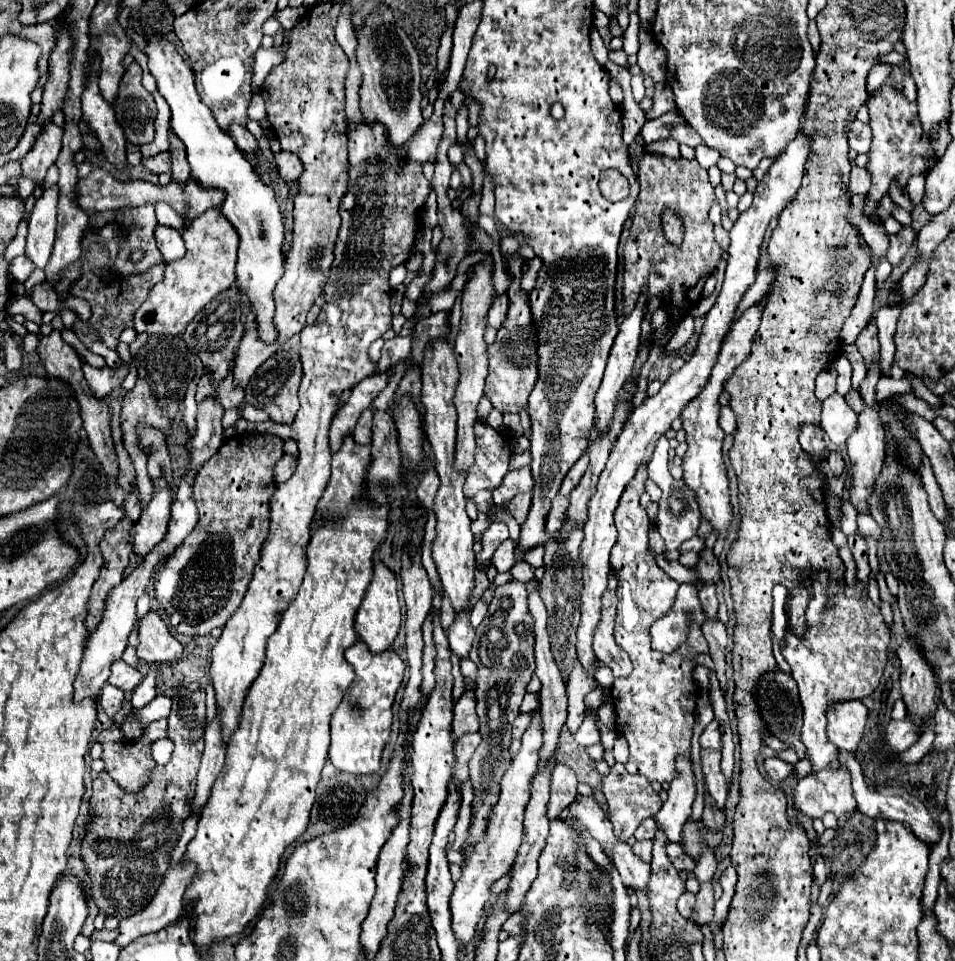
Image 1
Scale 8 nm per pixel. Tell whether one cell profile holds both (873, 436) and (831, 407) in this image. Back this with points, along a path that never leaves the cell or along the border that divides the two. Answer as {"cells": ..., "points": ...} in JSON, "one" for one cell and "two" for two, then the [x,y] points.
{"cells":"two","points":[[845,396],[849,406],[853,408],[858,416],[857,429],[848,439],[845,447]]}

